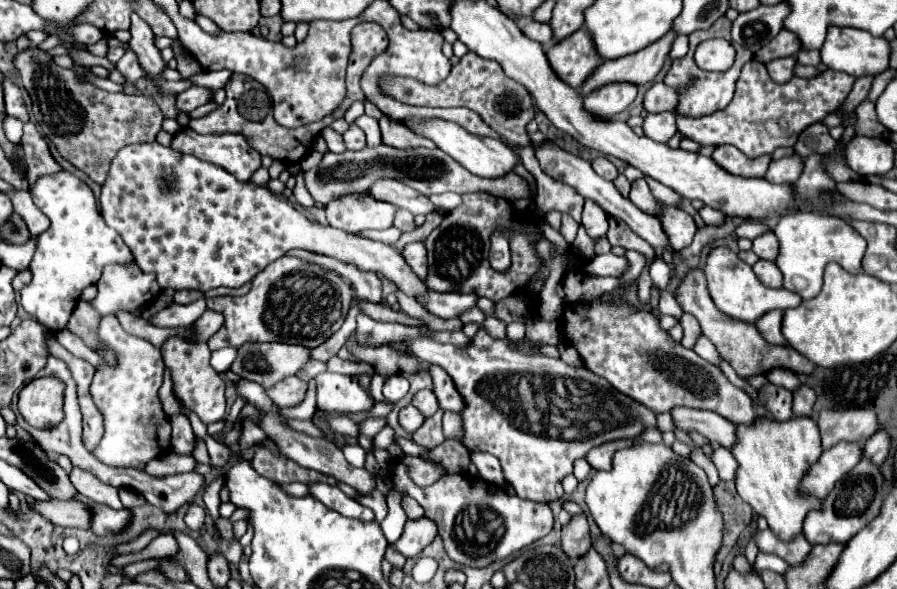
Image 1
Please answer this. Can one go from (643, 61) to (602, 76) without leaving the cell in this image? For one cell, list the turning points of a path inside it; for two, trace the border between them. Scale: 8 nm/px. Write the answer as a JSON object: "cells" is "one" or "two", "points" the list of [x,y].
{"cells":"one","points":[[622,66]]}

